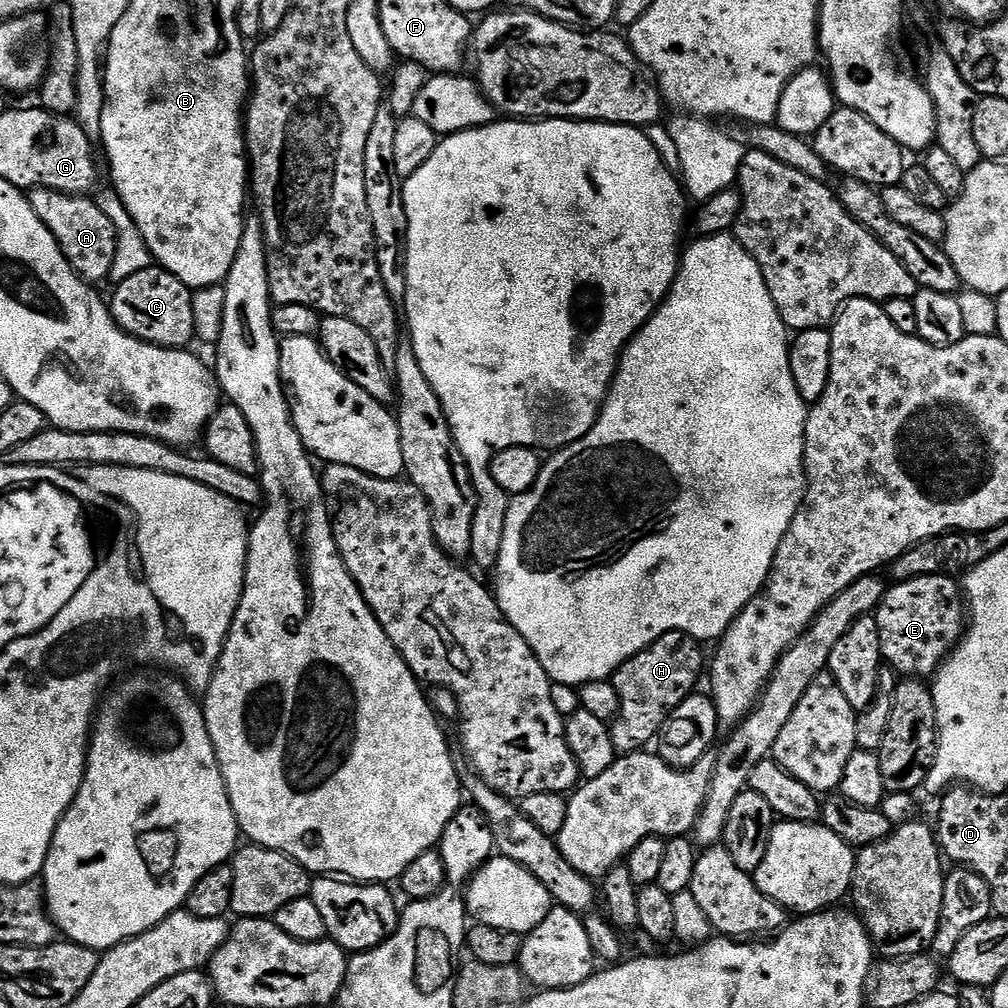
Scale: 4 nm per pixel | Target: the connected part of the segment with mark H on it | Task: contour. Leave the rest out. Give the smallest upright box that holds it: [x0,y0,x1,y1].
[611,632,706,754]

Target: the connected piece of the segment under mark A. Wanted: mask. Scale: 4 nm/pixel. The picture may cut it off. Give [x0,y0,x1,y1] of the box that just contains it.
[27,188,116,285]

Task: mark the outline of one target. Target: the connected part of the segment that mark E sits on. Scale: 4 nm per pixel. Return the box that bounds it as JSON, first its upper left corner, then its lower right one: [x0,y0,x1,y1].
[874,575,966,678]

